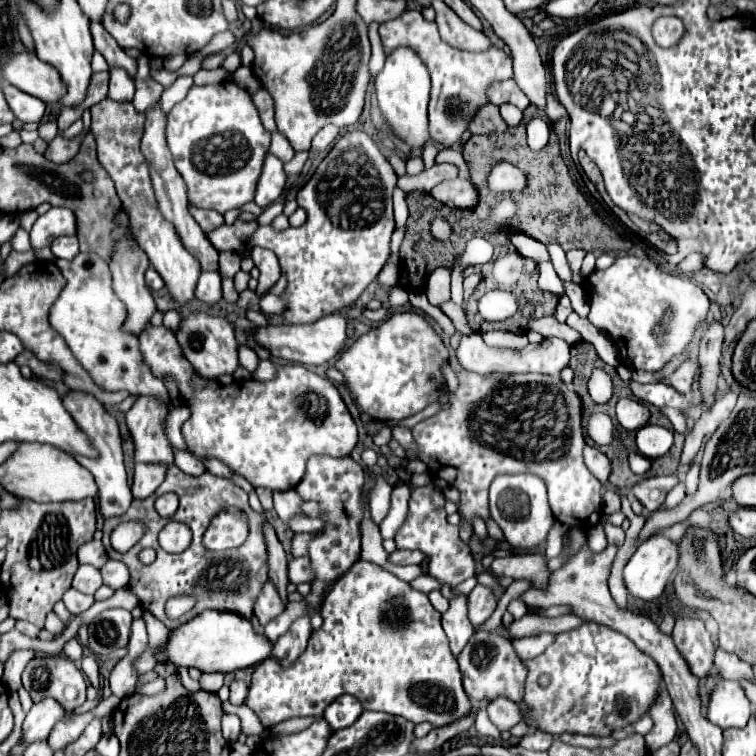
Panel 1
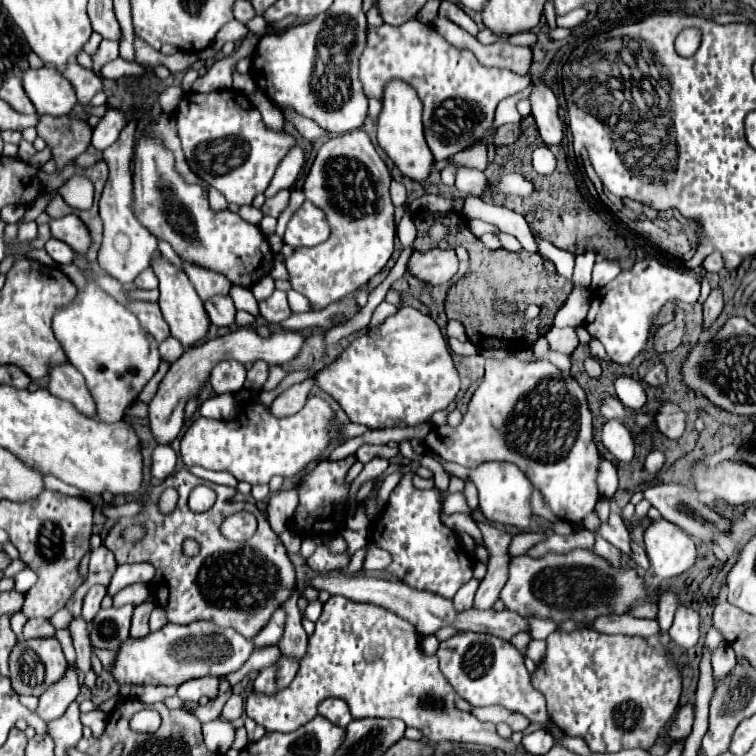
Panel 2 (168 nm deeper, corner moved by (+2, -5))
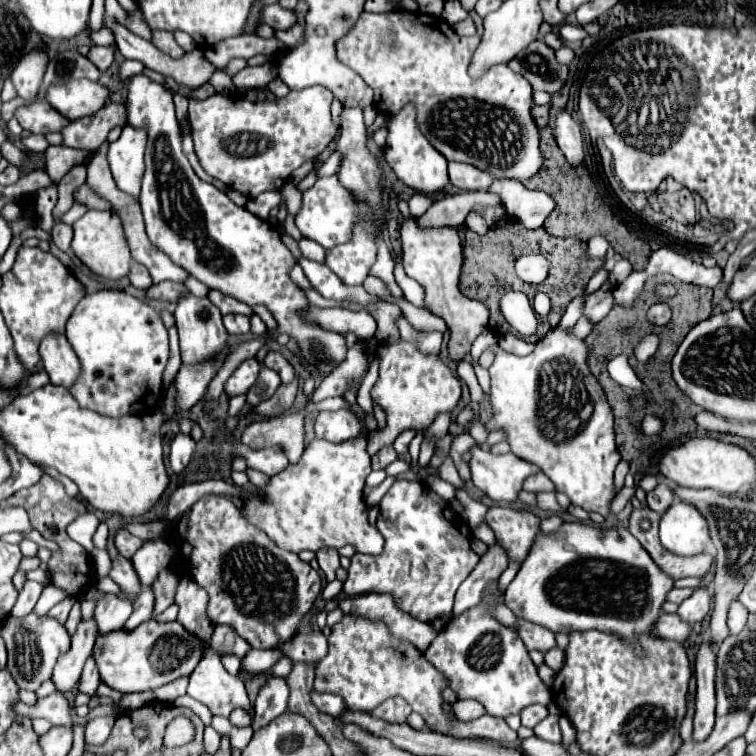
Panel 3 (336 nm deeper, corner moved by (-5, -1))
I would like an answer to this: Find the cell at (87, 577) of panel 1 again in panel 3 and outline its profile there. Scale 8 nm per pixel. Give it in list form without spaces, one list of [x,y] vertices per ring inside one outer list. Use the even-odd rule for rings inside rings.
[[[104,593],[94,603],[96,603],[94,619],[98,623],[100,633],[120,629],[124,625],[124,621],[128,619],[128,615],[132,613],[132,603],[128,599],[120,599],[112,593]]]

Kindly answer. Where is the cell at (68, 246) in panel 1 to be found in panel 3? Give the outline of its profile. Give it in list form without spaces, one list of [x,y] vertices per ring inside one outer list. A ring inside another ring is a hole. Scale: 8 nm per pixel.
[[[64,223],[54,225],[52,241],[56,243],[56,247],[58,247],[60,251],[70,251],[70,243],[72,243],[72,227],[70,227],[70,225],[64,225]]]

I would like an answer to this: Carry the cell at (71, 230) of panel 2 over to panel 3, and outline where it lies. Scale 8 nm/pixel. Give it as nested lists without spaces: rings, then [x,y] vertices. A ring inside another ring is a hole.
[[[88,211],[74,225],[74,241],[72,251],[78,259],[98,277],[106,281],[118,281],[130,271],[130,251],[126,245],[126,237],[122,231],[122,223],[112,211]]]

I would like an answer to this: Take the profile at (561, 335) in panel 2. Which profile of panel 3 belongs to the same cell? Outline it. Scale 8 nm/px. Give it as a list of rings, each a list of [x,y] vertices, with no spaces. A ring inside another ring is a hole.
[[[606,281],[598,291],[590,293],[586,299],[584,299],[584,305],[582,305],[582,315],[594,325],[594,323],[600,323],[612,309],[612,285]]]

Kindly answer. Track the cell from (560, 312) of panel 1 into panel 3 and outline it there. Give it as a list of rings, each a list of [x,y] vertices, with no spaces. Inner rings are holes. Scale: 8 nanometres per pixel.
[[[494,179],[492,185],[490,185],[486,191],[498,195],[500,201],[502,201],[502,205],[506,207],[508,215],[520,219],[520,223],[522,223],[526,229],[538,229],[538,227],[542,227],[542,221],[544,221],[544,219],[552,213],[552,209],[554,209],[554,201],[552,201],[546,193],[542,193],[542,191],[530,191],[530,189],[526,189],[526,187],[524,187],[520,181],[516,181],[516,179]]]

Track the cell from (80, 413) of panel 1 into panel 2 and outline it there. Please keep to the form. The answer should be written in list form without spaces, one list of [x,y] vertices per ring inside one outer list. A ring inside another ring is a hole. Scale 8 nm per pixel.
[[[71,363],[55,365],[49,369],[49,391],[55,397],[73,403],[83,415],[95,415],[95,401],[85,385],[85,379],[77,369],[73,369]]]

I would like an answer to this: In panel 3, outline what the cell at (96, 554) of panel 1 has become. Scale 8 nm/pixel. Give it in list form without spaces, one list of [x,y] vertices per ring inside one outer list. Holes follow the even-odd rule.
[[[122,555],[112,559],[112,569],[110,569],[108,577],[112,577],[126,593],[134,593],[134,595],[140,593],[140,583],[138,583],[138,577],[134,573],[130,559],[124,559]]]

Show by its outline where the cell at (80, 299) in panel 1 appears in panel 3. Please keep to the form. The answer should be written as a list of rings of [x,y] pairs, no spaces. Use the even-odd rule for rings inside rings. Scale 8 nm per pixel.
[[[104,289],[96,293],[88,293],[72,311],[66,323],[66,339],[76,351],[82,363],[82,375],[76,385],[70,389],[80,407],[92,409],[100,415],[120,417],[120,415],[136,415],[150,413],[160,403],[162,389],[162,371],[168,361],[168,331],[160,319],[160,315],[148,307],[138,297],[132,297],[118,289]]]

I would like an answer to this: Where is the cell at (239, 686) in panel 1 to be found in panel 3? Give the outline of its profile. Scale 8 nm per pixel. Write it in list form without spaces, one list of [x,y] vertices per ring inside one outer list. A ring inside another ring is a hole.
[[[234,709],[232,713],[230,713],[230,721],[236,725],[236,727],[244,727],[244,725],[250,725],[250,715],[248,715],[248,711],[246,709]]]

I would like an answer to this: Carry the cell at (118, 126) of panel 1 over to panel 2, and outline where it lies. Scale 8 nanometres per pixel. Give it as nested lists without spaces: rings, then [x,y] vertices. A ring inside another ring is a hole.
[[[165,257],[153,261],[153,269],[159,277],[159,307],[163,311],[163,317],[171,329],[171,335],[181,341],[183,349],[189,349],[193,347],[197,341],[201,341],[207,331],[209,331],[209,317],[205,317],[205,307],[203,307],[203,301],[197,297],[189,277],[185,273],[181,273],[179,269],[173,267],[173,263]]]

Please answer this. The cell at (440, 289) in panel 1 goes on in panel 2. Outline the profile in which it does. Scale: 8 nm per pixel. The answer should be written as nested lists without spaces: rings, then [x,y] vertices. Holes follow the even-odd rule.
[[[431,249],[431,251],[413,251],[407,263],[407,271],[411,277],[419,279],[427,285],[439,285],[451,281],[457,273],[457,255],[453,249]]]

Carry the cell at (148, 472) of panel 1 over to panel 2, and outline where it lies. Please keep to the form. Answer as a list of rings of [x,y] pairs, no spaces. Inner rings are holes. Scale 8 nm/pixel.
[[[161,445],[153,451],[153,477],[167,479],[177,469],[177,453],[171,445]]]

